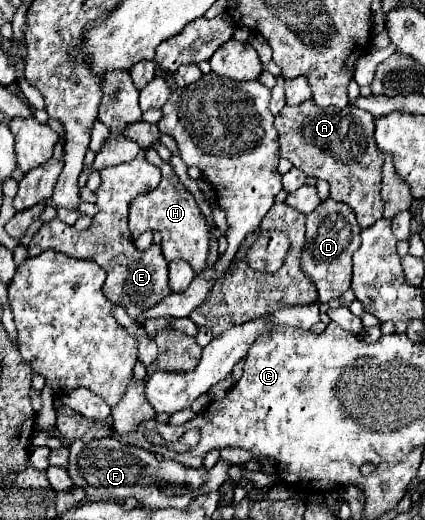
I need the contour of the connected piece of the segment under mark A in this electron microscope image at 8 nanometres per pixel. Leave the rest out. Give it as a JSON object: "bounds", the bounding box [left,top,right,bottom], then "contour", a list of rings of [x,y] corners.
{"bounds":[275,100,383,228],"contour":[[[313,100],[297,104],[297,106],[285,106],[281,114],[275,116],[275,128],[279,132],[279,152],[281,158],[287,158],[295,168],[303,170],[311,168],[313,162],[311,152],[339,152],[343,156],[343,162],[325,162],[325,154],[315,154],[315,158],[321,156],[321,166],[315,166],[315,178],[323,178],[329,182],[329,196],[337,202],[345,202],[353,208],[357,222],[361,228],[373,226],[379,218],[383,218],[383,200],[381,200],[381,164],[383,164],[383,152],[377,148],[373,140],[375,130],[375,118],[359,108],[353,108],[351,104],[345,108],[317,108]]]}

